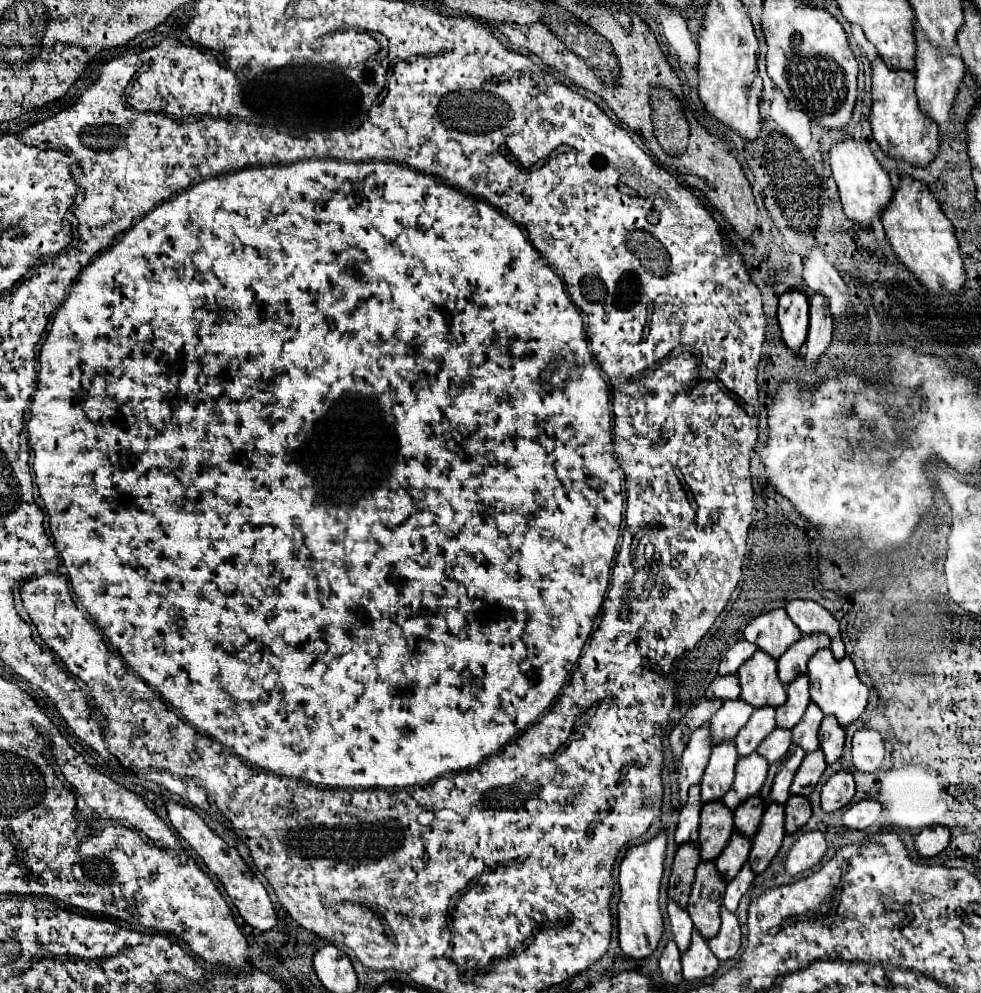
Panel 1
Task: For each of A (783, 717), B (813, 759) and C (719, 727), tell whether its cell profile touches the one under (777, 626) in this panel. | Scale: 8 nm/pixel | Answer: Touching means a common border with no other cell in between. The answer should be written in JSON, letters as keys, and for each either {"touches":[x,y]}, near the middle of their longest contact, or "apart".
{"A":"apart","B":"apart","C":"apart"}

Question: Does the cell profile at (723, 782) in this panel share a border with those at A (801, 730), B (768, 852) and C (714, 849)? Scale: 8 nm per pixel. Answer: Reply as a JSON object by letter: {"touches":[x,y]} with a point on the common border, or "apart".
{"A":"apart","B":"apart","C":{"touches":[712,802]}}

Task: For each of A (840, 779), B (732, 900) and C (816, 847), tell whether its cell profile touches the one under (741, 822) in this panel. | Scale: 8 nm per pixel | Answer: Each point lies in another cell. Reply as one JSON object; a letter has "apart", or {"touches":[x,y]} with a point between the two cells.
{"A":"apart","B":"apart","C":"apart"}

